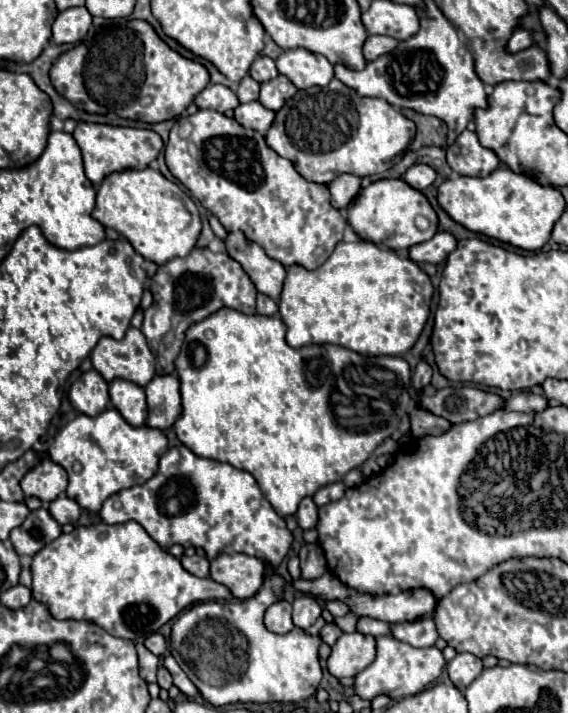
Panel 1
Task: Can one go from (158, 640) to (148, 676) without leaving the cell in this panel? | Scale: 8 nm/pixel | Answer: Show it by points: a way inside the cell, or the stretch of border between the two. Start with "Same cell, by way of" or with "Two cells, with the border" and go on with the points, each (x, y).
Two cells, with the border (143, 640), (144, 645), (151, 652), (153, 652), (155, 656), (162, 658)

